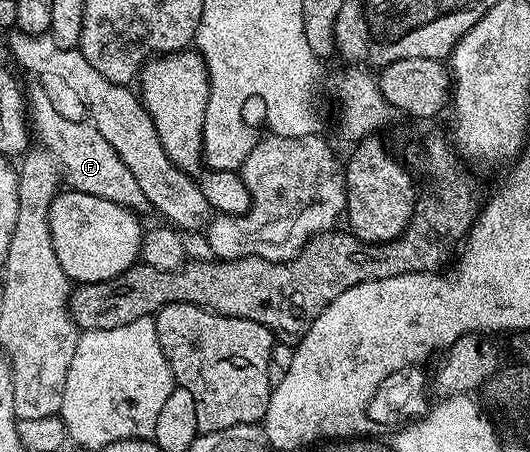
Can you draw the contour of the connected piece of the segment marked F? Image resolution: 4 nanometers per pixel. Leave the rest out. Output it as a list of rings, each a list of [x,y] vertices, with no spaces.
[[[32,82],[24,92],[28,107],[28,118],[33,133],[47,149],[44,149],[56,162],[61,177],[75,192],[82,192],[98,199],[112,201],[113,204],[131,211],[140,212],[147,207],[146,196],[138,186],[136,176],[124,164],[110,142],[102,136],[95,123],[70,121],[54,111],[46,90],[39,82]]]

